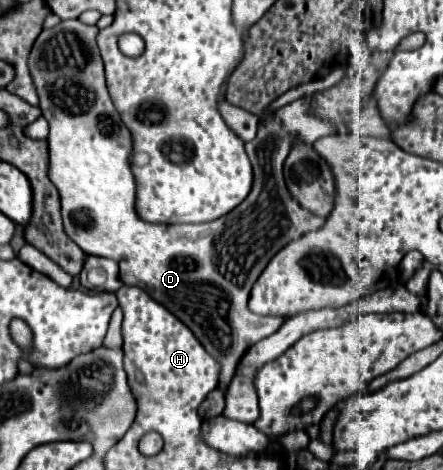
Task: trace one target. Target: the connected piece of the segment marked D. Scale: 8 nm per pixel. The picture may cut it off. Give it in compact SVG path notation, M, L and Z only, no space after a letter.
M69 20L57 28L43 30L35 40L35 46L29 56L29 70L39 94L39 108L49 122L49 178L61 194L61 212L65 232L73 242L87 254L105 256L119 264L121 280L129 286L139 286L155 302L161 302L169 312L173 312L189 330L203 340L203 348L221 362L219 382L229 382L235 374L235 366L241 356L261 338L277 332L283 324L283 318L277 316L257 316L247 308L249 290L255 278L265 270L269 260L291 240L299 238L305 232L317 230L321 218L309 214L301 208L295 198L289 194L283 178L283 162L289 154L289 146L295 140L305 140L313 144L313 138L347 132L349 128L341 122L329 122L317 116L311 110L311 98L299 98L283 108L271 120L261 122L259 134L251 140L245 150L253 164L253 188L251 194L225 218L215 220L215 244L213 244L213 224L151 224L139 218L135 210L137 200L137 182L131 172L131 150L133 136L123 124L113 100L107 92L103 58L97 46L97 26L81 24L79 20Z

